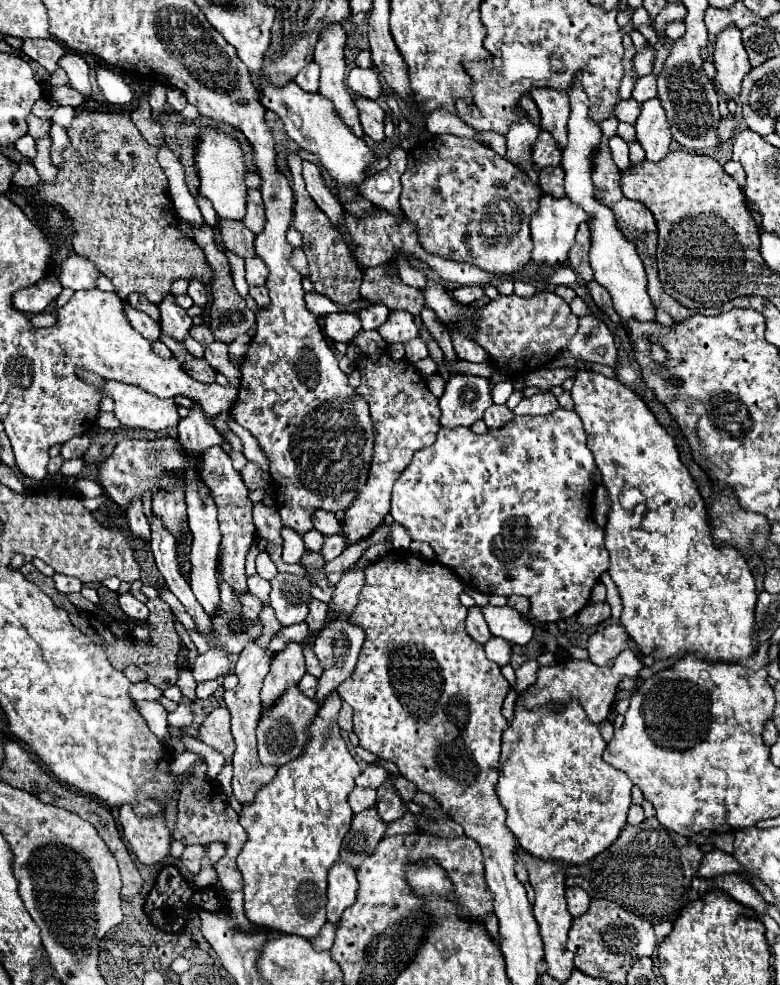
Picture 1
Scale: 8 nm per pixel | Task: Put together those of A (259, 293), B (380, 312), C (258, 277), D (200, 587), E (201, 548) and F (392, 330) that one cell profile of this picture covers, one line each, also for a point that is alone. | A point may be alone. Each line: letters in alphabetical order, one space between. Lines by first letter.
A
B
C
D E
F

